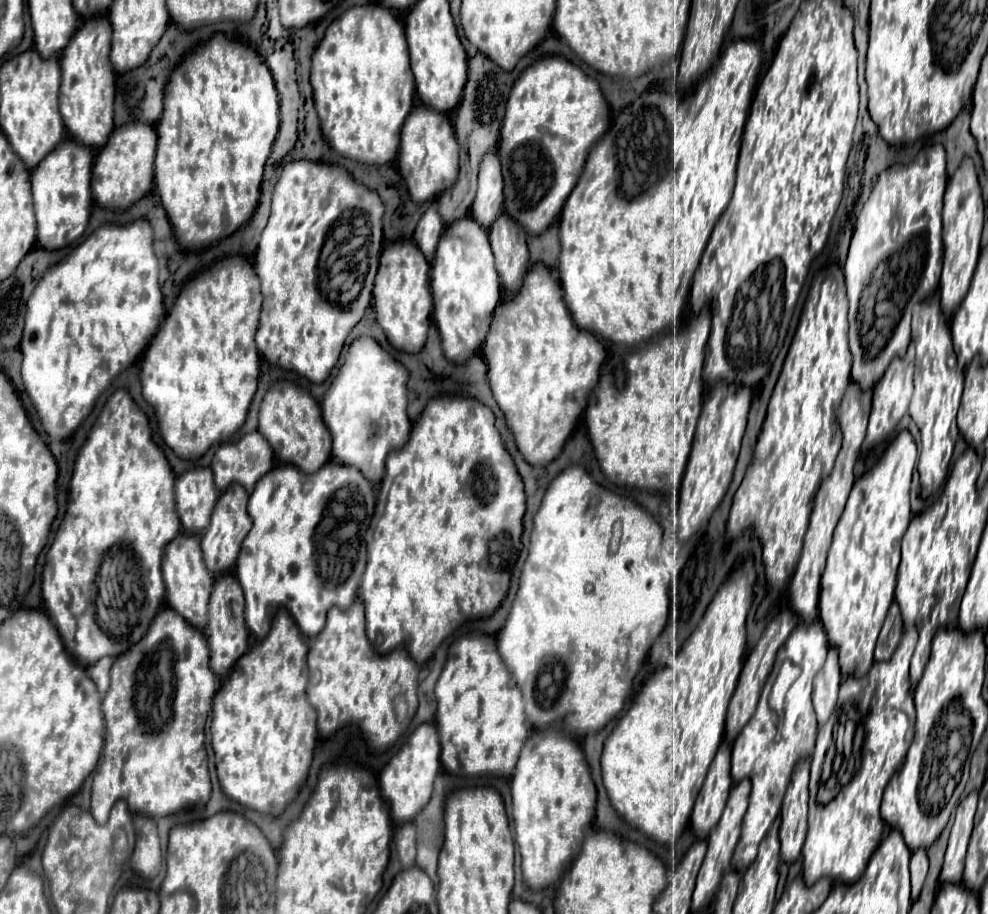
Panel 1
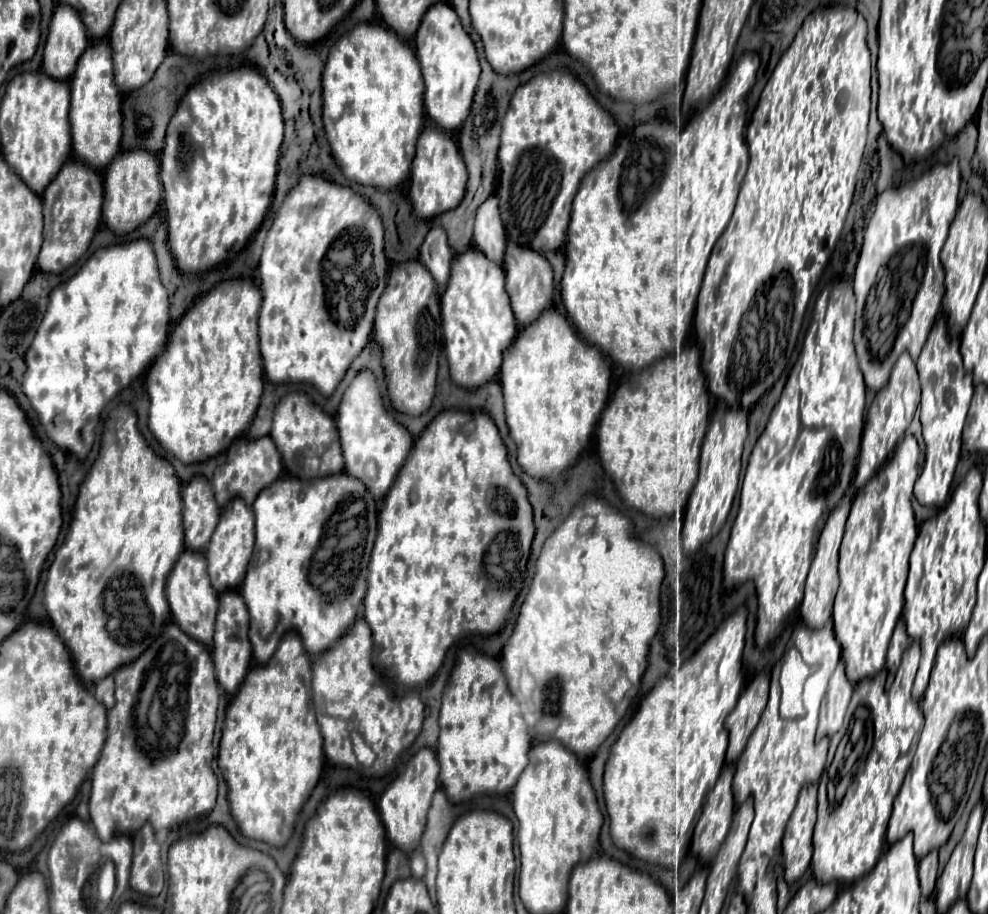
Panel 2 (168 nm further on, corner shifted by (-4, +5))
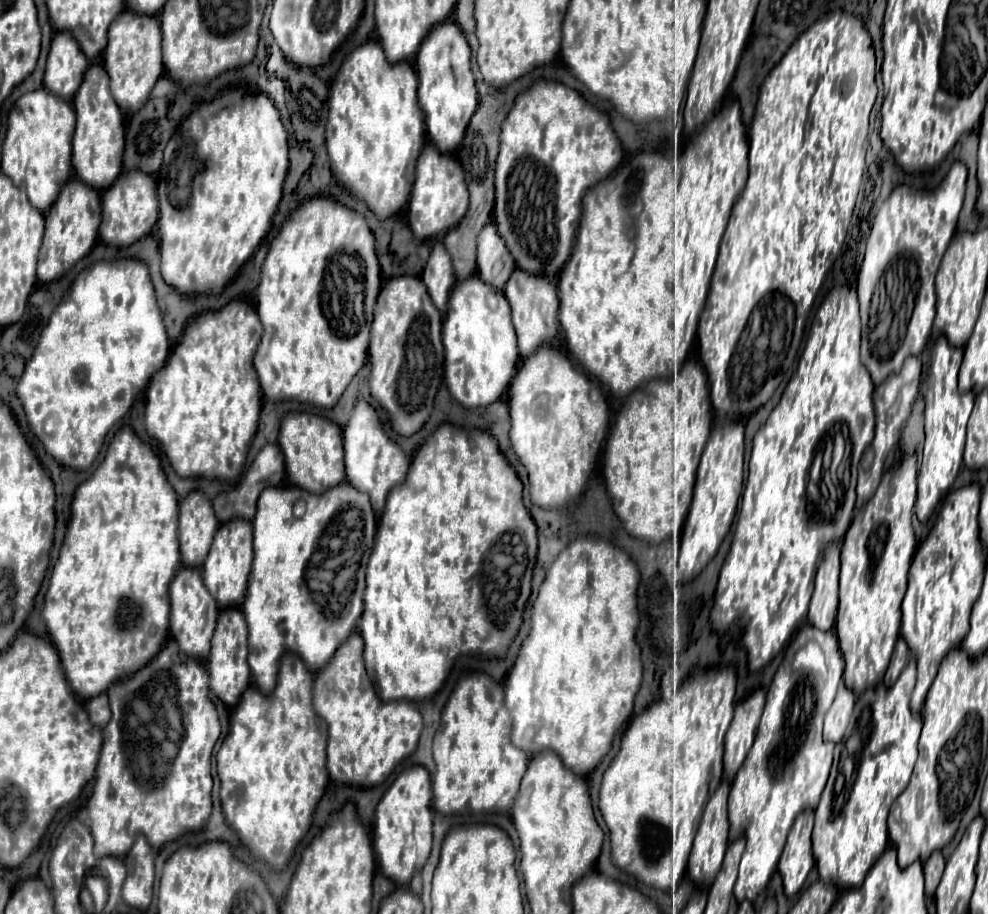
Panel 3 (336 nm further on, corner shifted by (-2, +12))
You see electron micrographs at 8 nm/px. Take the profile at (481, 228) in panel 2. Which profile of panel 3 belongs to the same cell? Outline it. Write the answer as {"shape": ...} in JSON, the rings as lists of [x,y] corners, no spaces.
{"shape":[[[494,222],[486,224],[486,228],[478,236],[478,276],[486,284],[502,292],[514,268],[514,258],[510,256],[506,244],[502,244]]]}

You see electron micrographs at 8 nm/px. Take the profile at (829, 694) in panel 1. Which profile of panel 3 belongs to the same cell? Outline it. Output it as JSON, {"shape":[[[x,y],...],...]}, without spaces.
{"shape":[[[844,682],[840,684],[838,688],[838,694],[836,694],[836,700],[830,708],[830,712],[826,714],[826,720],[824,720],[824,738],[826,742],[840,742],[844,732],[846,732],[846,726],[850,722],[850,716],[852,716],[852,710],[854,710],[854,702],[856,702],[856,696],[854,692],[850,692]]]}

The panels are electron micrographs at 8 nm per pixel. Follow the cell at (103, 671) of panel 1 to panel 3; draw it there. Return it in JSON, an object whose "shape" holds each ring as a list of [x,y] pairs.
{"shape":[[[94,696],[94,700],[86,702],[86,710],[90,716],[90,722],[104,730],[104,726],[110,720],[110,706],[108,706],[108,696]]]}

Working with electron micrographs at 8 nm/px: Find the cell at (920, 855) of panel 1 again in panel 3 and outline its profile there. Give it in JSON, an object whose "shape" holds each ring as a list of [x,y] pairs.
{"shape":[[[934,852],[926,862],[924,862],[924,876],[926,876],[926,896],[934,896],[940,878],[944,874],[944,866],[946,860],[942,856],[942,852]]]}

